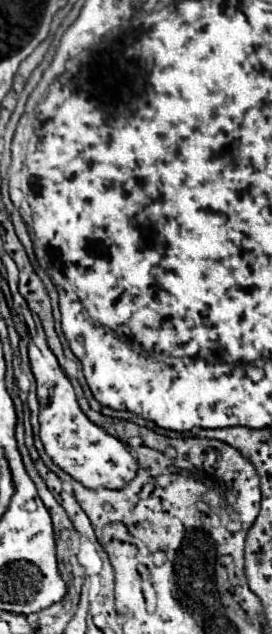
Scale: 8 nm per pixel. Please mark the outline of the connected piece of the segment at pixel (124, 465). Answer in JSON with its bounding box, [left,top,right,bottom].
[27,325,137,489]

